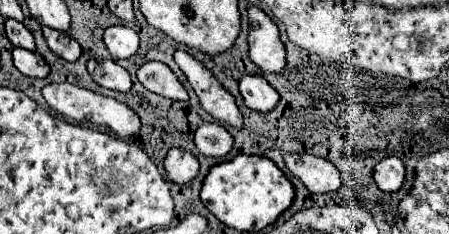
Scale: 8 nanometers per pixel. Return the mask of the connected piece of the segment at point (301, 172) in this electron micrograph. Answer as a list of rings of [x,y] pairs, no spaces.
[[[285,154],[287,168],[307,186],[309,192],[333,192],[341,188],[341,174],[339,170],[325,158],[313,154]]]

